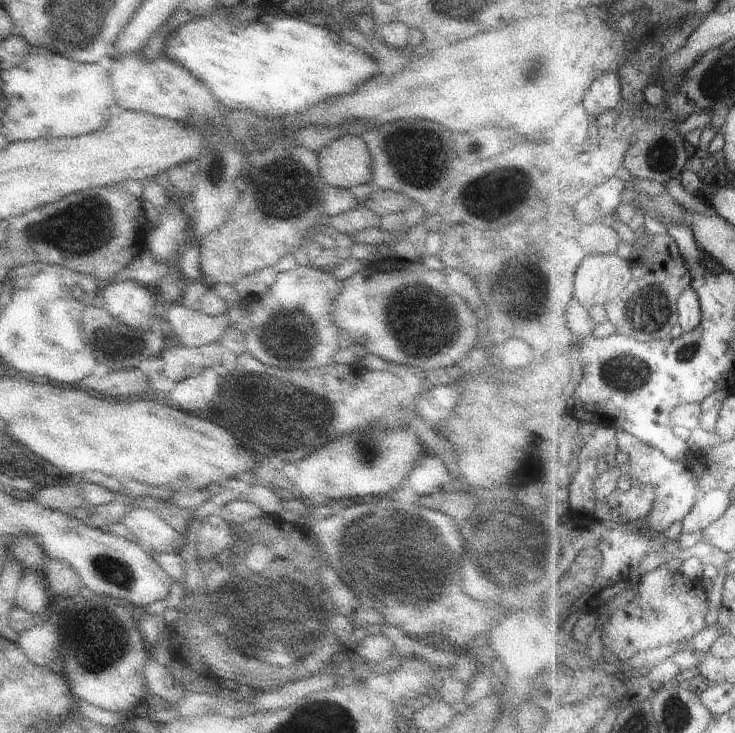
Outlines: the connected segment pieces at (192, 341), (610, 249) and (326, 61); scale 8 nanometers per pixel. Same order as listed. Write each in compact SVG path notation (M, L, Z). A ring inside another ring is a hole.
M187 303L166 304L164 318L176 332L175 341L187 347L199 347L213 342L221 343L224 332L236 327L228 313L212 316L198 307L188 306Z
M602 222L585 225L575 233L590 255L617 254L623 243L617 227L612 228Z
M240 1L240 6L238 6L236 10L236 12L216 10L216 12L212 12L212 14L206 14L204 18L190 20L187 24L180 26L174 34L170 34L172 37L168 38L166 44L164 44L164 54L166 54L170 60L182 64L186 70L190 70L200 82L204 82L204 84L212 90L212 94L220 100L220 106L224 106L224 108L228 110L253 110L254 114L264 116L264 118L282 118L282 116L288 116L288 114L300 114L300 112L304 112L304 110L308 110L308 108L312 108L312 106L316 106L316 104L320 104L320 102L324 102L324 100L328 100L328 98L348 96L348 94L356 92L362 84L366 84L372 76L376 76L376 74L380 72L376 64L376 56L369 55L346 42L346 40L340 36L340 30L335 27L327 24L312 23L304 19L280 18L277 16L274 22L270 22L270 24L262 22L256 22L256 24L254 24L254 16L259 14L259 10L246 6L242 1Z

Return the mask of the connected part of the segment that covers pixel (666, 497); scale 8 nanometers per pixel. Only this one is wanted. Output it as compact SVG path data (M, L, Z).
M620 430L618 438L619 452L632 456L632 461L630 458L625 471L631 476L632 481L634 483L642 482L658 486L654 510L647 516L645 523L650 530L654 530L654 532L662 535L674 522L683 521L696 506L702 495L700 480L698 480L698 476L692 472L688 464L668 458L662 450L658 450L658 448L654 448L649 444L644 444L634 434Z

